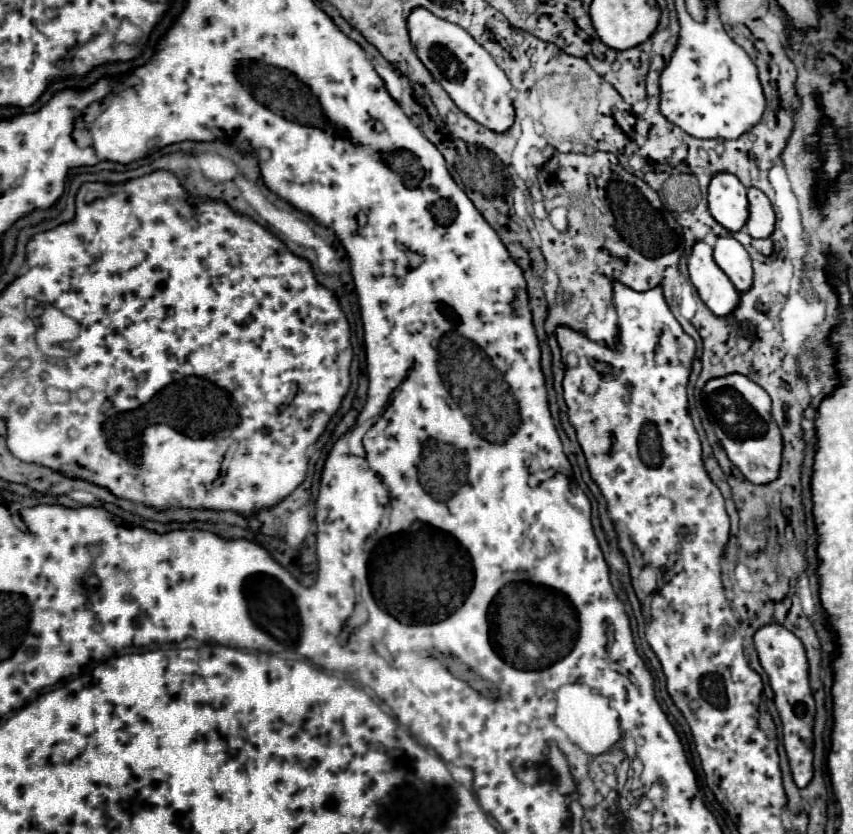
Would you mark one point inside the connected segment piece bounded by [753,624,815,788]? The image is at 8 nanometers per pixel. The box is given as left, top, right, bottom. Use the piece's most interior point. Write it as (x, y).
(781, 654)

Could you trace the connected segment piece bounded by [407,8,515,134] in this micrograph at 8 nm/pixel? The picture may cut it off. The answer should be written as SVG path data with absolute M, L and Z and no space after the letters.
M425 8L413 10L407 20L407 26L409 26L411 44L419 60L443 86L443 90L451 96L455 106L471 120L479 122L491 132L497 134L509 132L515 122L515 106L513 100L509 98L511 82L507 74L495 64L491 54L481 44L477 44L473 36L465 32L461 26L437 18Z

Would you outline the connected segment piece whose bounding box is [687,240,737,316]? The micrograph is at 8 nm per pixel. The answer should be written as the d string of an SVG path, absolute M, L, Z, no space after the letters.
M705 240L695 242L687 268L693 286L713 314L727 316L733 312L733 304L737 304L737 288L733 288L721 268L713 264L713 250Z

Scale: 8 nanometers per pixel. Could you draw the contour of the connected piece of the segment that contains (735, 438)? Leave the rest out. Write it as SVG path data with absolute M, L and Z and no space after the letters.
M727 374L707 380L701 388L701 398L727 458L741 470L741 474L753 484L775 480L781 466L783 444L781 432L771 416L769 394L743 374Z

